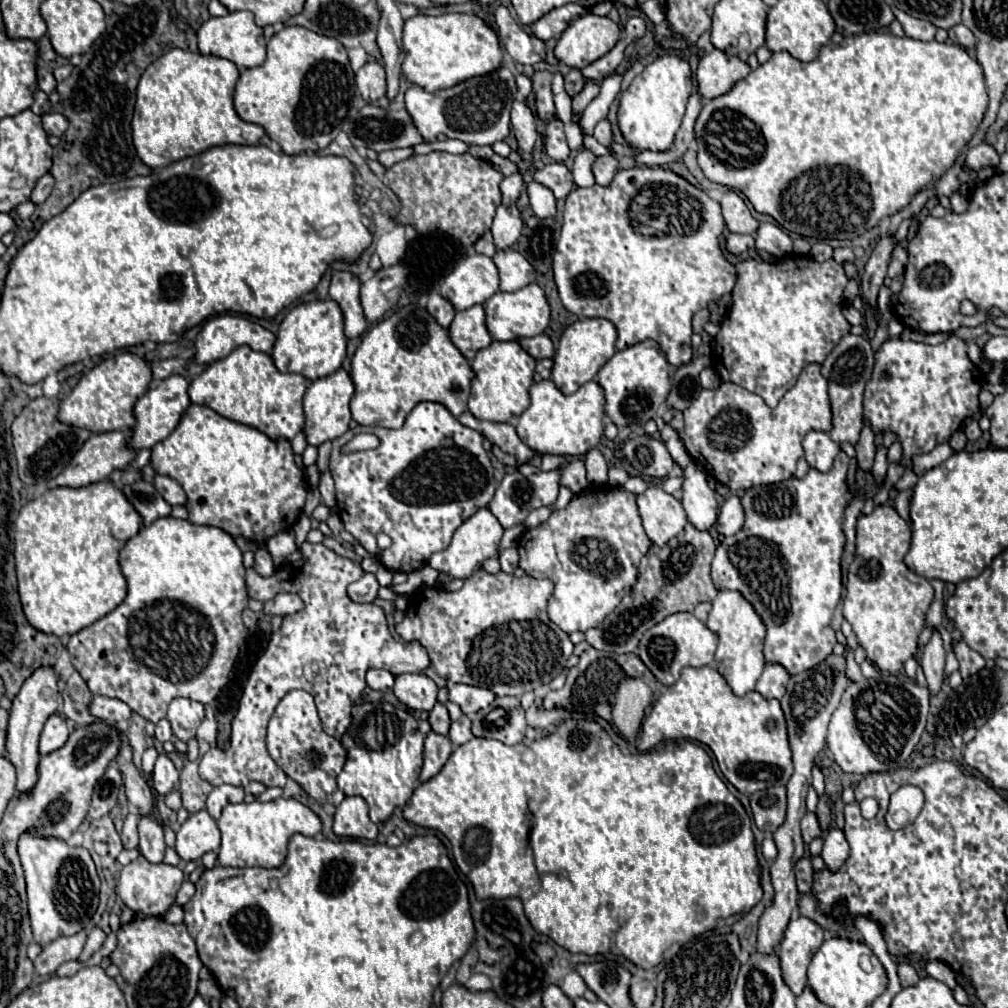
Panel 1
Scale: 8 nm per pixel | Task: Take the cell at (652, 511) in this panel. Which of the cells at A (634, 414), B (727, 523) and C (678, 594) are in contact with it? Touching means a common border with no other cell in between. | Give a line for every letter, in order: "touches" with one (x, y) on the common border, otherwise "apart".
A: apart
B: apart
C: touches (671, 538)

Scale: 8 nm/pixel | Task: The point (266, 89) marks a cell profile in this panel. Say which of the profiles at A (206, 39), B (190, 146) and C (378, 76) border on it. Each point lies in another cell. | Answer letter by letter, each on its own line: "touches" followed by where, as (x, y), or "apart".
A: touches (259, 64)
B: touches (236, 111)
C: touches (355, 84)

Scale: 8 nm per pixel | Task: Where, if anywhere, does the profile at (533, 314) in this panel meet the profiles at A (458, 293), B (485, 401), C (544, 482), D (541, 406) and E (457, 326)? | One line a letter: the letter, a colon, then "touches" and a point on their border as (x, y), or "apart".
A: touches (490, 297)
B: touches (505, 340)
C: apart
D: apart
E: touches (486, 325)

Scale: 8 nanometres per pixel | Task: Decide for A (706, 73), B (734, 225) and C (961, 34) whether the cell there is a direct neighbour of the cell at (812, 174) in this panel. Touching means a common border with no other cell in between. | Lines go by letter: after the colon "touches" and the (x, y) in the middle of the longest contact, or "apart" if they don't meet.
A: touches (730, 89)
B: touches (733, 189)
C: touches (959, 45)

